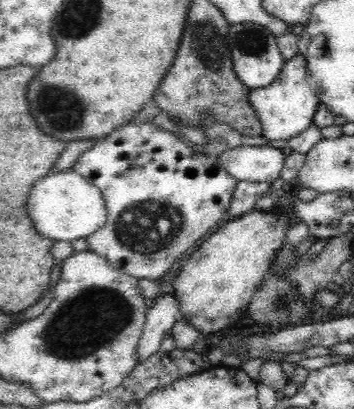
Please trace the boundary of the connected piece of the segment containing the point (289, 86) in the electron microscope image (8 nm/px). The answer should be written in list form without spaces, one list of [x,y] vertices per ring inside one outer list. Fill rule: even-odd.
[[[298,53],[285,60],[278,77],[268,87],[251,89],[248,93],[248,102],[258,112],[258,120],[262,124],[262,137],[268,141],[278,141],[289,140],[312,124],[321,101],[314,95],[313,88],[308,82],[305,57]]]

